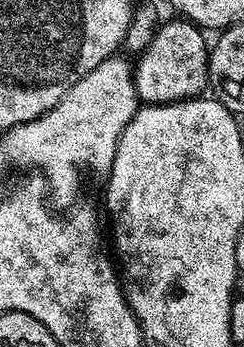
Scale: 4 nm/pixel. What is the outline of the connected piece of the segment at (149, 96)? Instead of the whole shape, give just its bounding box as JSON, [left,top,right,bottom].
[133,20,210,104]

